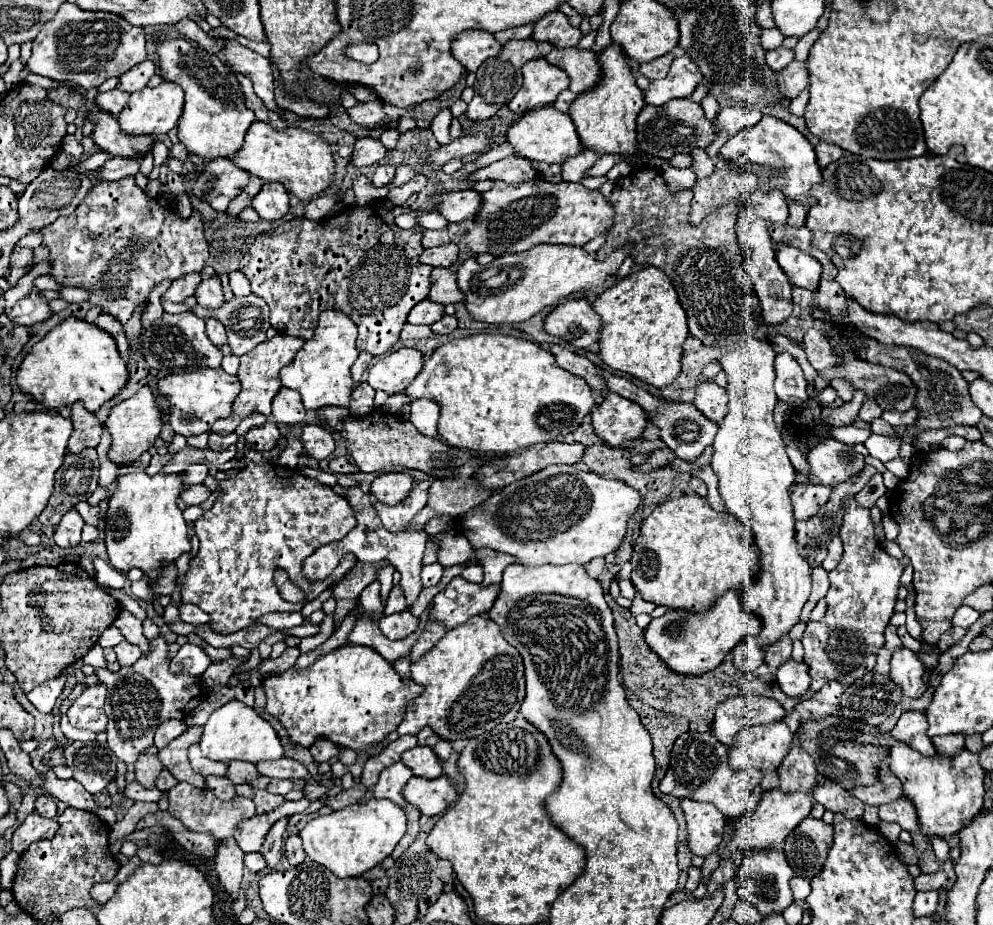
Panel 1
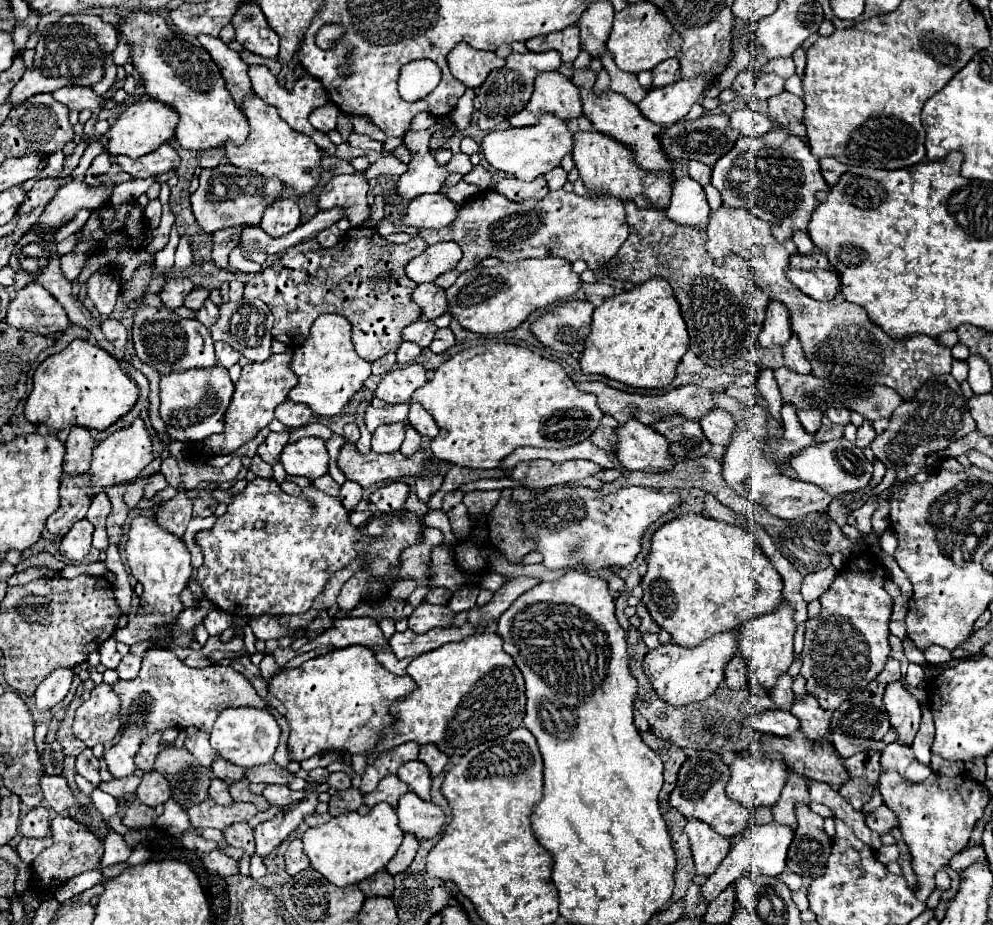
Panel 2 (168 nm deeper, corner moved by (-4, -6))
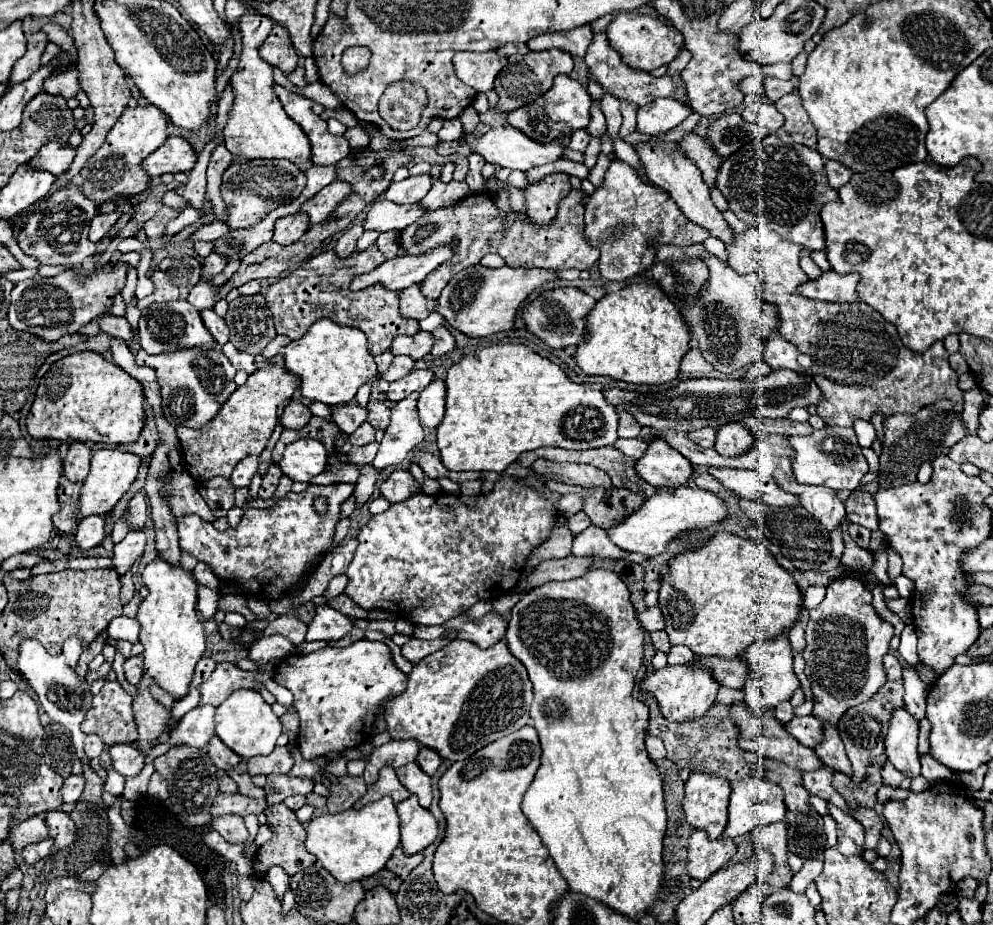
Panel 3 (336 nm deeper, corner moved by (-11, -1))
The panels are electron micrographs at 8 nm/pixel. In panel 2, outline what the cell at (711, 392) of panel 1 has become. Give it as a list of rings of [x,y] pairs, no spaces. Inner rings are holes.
[[[713,408],[705,416],[701,416],[699,426],[703,428],[703,432],[711,444],[725,446],[725,444],[729,444],[729,436],[733,434],[735,420],[727,410]]]

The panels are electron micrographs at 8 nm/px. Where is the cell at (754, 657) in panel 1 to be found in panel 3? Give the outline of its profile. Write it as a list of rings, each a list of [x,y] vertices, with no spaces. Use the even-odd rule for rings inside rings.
[[[704,657],[704,659],[698,659],[696,663],[708,669],[716,679],[716,683],[720,683],[722,687],[740,689],[744,687],[744,679],[748,679],[748,665],[744,663],[744,659],[728,661],[720,657]]]

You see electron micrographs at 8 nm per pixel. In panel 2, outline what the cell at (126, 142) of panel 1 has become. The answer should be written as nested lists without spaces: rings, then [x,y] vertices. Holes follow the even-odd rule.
[[[161,144],[157,150],[149,152],[147,156],[141,156],[137,160],[129,156],[117,156],[115,162],[121,170],[131,174],[133,178],[147,178],[147,176],[159,176],[171,168],[177,168],[179,156],[169,144]]]

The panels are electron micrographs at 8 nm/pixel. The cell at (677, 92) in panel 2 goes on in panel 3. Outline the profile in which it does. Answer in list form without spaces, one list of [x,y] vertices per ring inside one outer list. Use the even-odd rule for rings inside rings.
[[[656,99],[648,103],[648,107],[638,109],[638,127],[636,131],[642,135],[660,135],[676,125],[680,125],[688,115],[690,107],[684,103],[676,103],[676,99]]]

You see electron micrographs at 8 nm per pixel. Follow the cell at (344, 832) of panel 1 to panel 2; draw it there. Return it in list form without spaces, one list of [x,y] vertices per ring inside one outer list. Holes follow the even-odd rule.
[[[385,802],[373,806],[365,816],[361,816],[359,812],[347,812],[327,824],[305,830],[305,834],[301,836],[303,852],[309,856],[311,866],[335,886],[359,884],[375,872],[385,870],[387,862],[399,850],[401,840],[403,830],[399,826],[399,818],[395,810]]]

